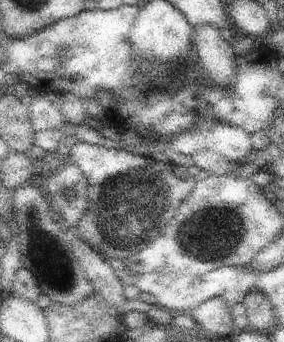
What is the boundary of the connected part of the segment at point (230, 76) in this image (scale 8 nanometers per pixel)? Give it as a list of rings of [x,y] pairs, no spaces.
[[[211,24],[197,26],[193,31],[193,41],[198,60],[205,73],[220,86],[230,86],[237,74],[237,55],[228,41],[220,35],[220,29]]]

